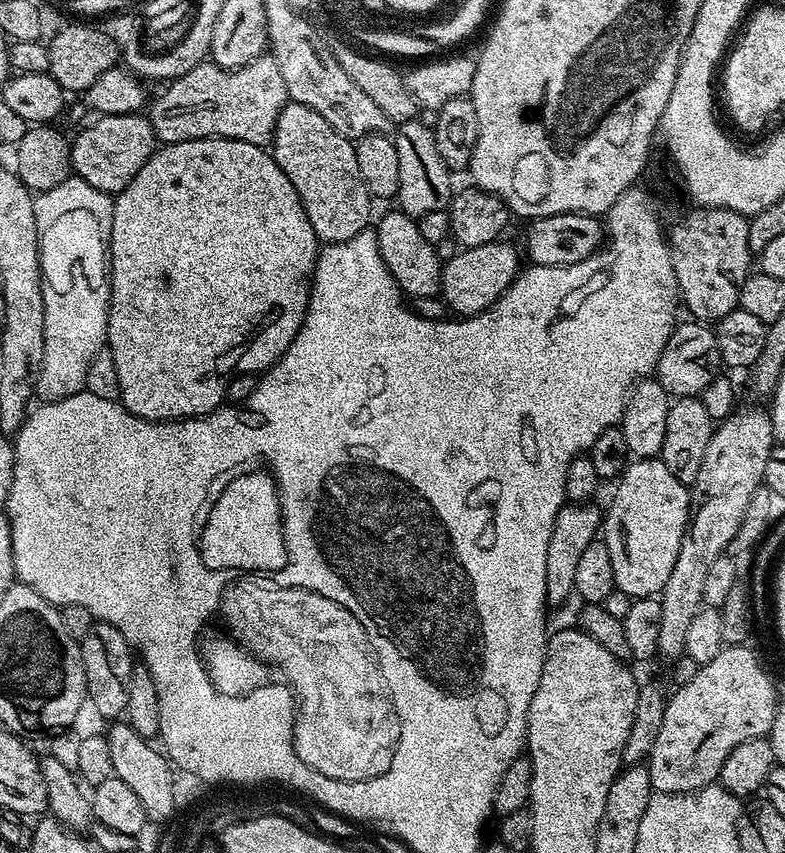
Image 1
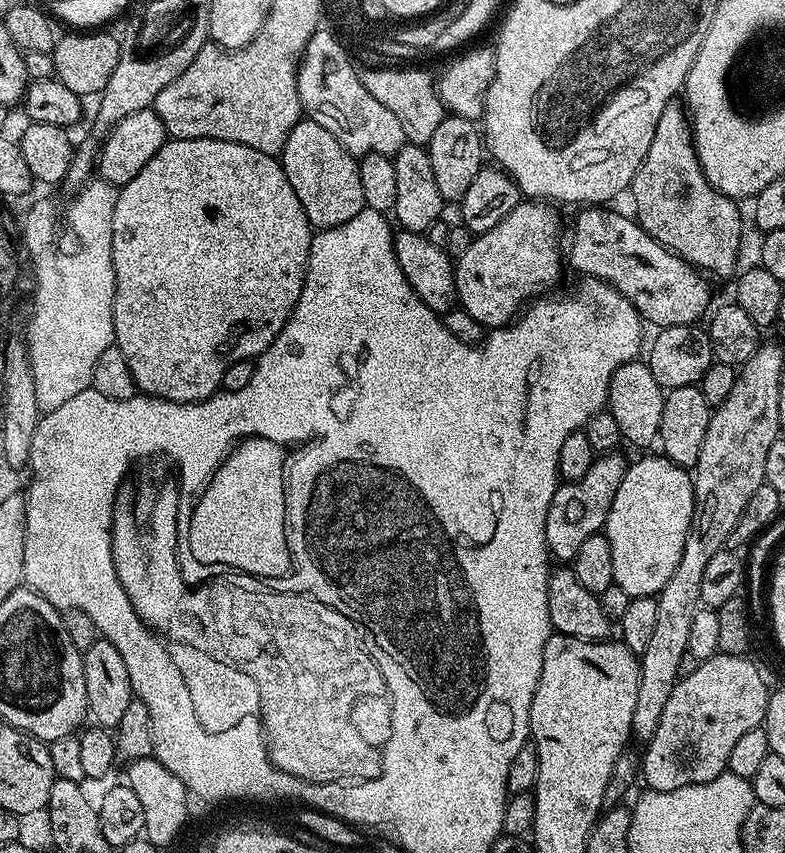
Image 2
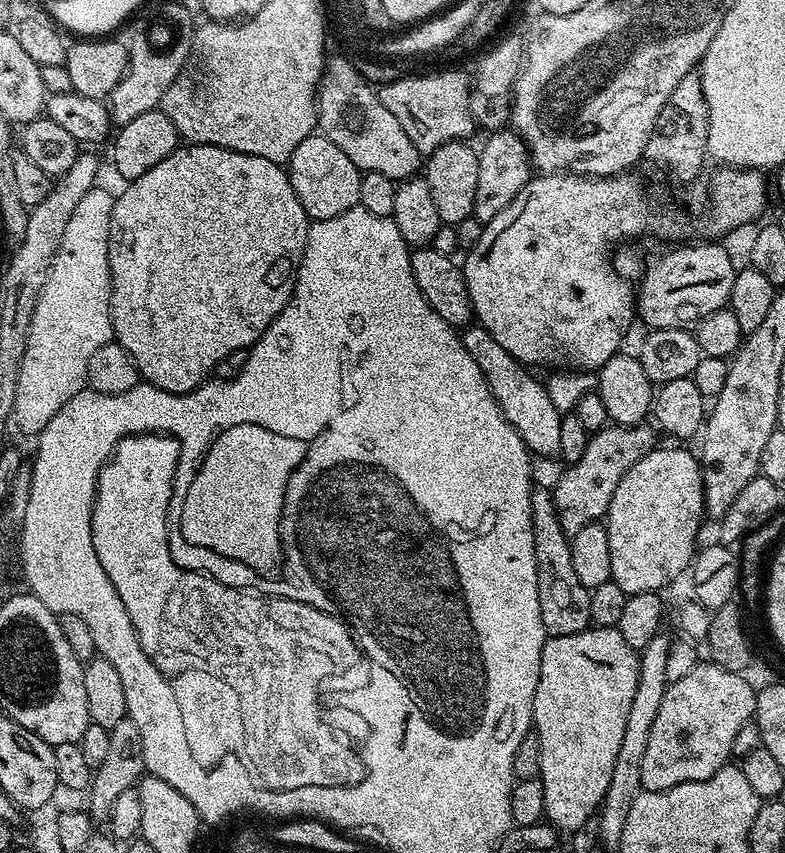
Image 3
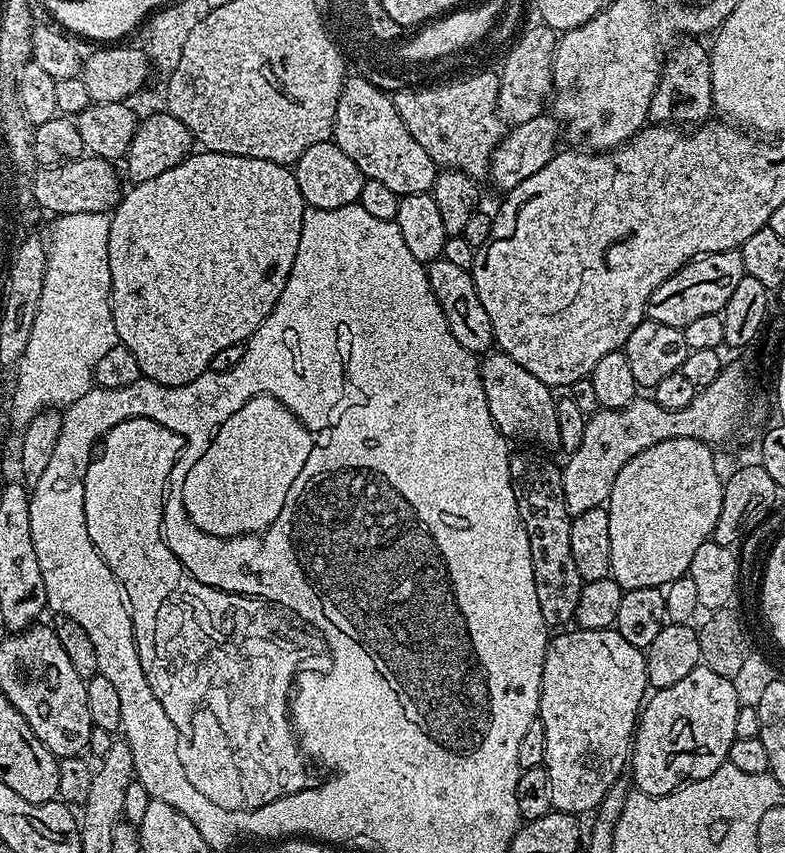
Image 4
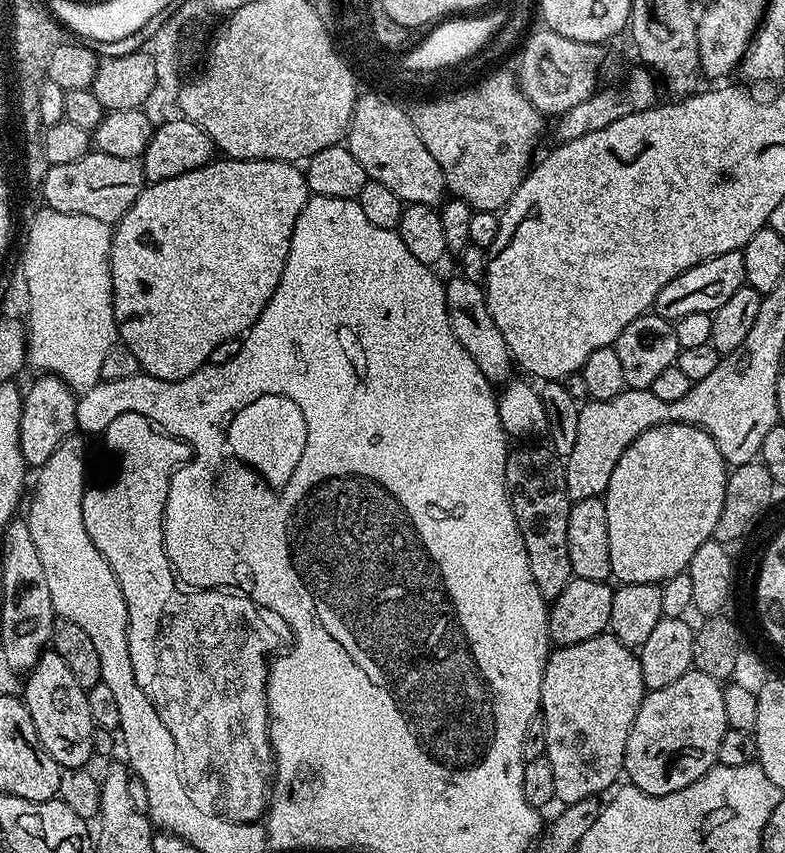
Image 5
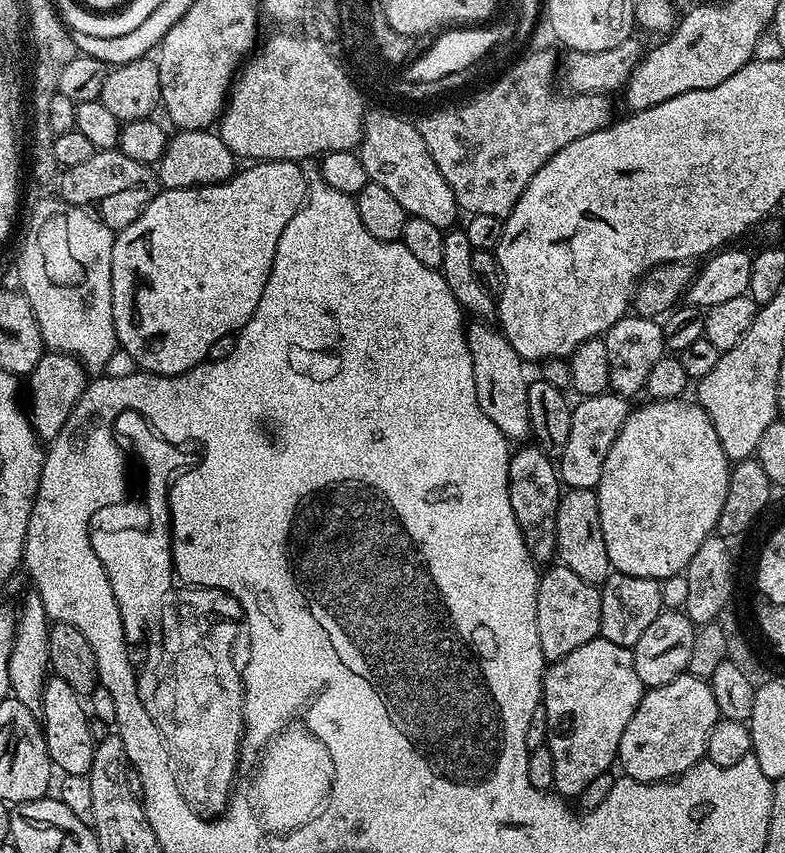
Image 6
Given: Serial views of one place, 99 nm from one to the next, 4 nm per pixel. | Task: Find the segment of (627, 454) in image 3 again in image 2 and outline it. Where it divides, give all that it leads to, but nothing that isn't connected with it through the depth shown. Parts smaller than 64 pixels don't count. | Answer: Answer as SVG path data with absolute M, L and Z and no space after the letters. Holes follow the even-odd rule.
M619 451L597 455L582 478L561 483L554 498L550 498L550 510L546 510L546 546L553 561L570 562L586 543L586 538L605 531L614 494L618 494L618 486L622 486L622 478L629 466L629 461L620 455Z

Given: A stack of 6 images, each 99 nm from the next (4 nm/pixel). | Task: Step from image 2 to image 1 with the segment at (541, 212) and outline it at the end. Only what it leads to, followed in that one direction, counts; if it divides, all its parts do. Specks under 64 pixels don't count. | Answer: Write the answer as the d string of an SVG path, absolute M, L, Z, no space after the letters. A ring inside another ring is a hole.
M501 238L486 246L466 248L460 251L458 258L443 261L440 274L440 296L457 317L476 316L480 312L488 311L488 307L512 286L517 272L522 268L521 253L518 248L516 253L515 246L507 244L506 241L507 239Z

